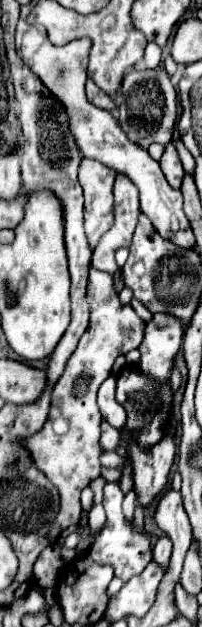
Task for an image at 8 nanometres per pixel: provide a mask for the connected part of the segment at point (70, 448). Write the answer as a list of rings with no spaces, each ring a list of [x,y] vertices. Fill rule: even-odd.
[[[89,268],[89,286],[87,286],[87,302],[91,310],[89,326],[85,334],[81,336],[75,352],[71,354],[67,368],[59,382],[53,388],[51,398],[51,412],[45,422],[45,426],[25,438],[21,444],[29,452],[33,464],[37,470],[41,470],[49,482],[59,490],[59,512],[49,528],[49,538],[57,544],[63,544],[63,540],[77,530],[79,516],[81,516],[81,502],[79,494],[85,486],[89,486],[91,480],[99,476],[99,434],[101,434],[101,412],[97,406],[97,390],[99,386],[111,376],[113,362],[119,354],[125,354],[133,348],[139,348],[145,332],[145,322],[133,312],[129,304],[121,304],[117,292],[115,292],[115,280],[107,272],[101,272],[97,268]],[[61,418],[69,424],[67,432],[53,432],[53,422]]]

